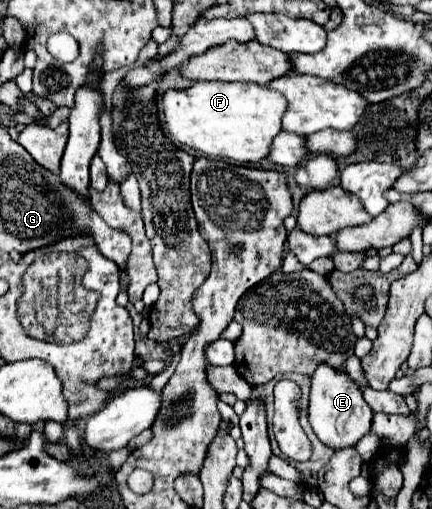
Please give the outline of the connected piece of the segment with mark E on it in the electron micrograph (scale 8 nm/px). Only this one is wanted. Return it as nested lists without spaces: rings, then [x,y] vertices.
[[[321,362],[311,374],[311,390],[309,390],[309,406],[307,418],[311,422],[317,438],[331,448],[347,448],[355,446],[361,436],[369,432],[373,412],[363,398],[363,390],[351,380],[347,372],[339,372],[337,368]]]

